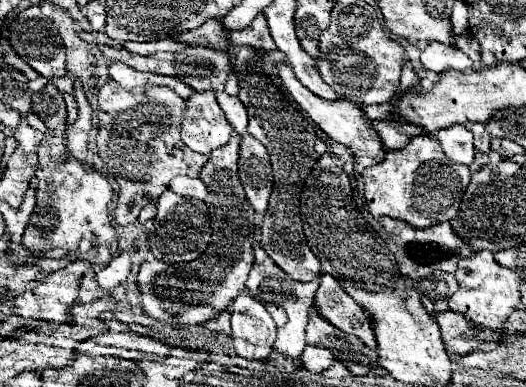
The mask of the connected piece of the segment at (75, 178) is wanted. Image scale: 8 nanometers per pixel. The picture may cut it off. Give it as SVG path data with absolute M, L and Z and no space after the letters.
M47 82L39 92L33 94L31 112L47 124L47 132L37 150L37 204L23 234L23 248L29 256L23 258L23 264L33 264L49 250L63 250L65 254L75 252L81 240L89 240L93 246L105 244L115 258L119 254L117 232L111 228L109 218L109 204L115 192L103 174L87 170L79 162L63 162L63 130L67 128L67 112L65 100L53 82Z

